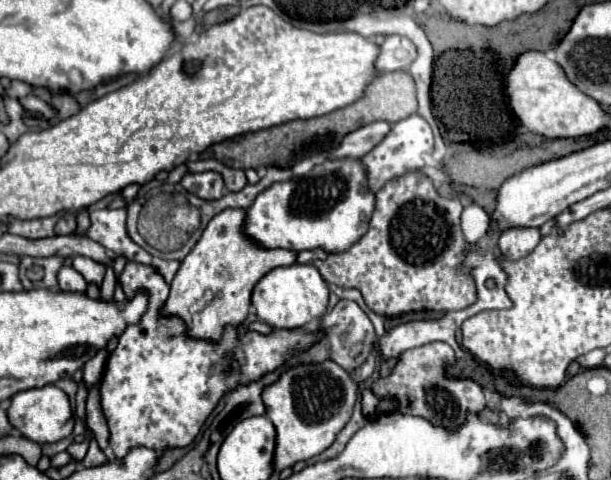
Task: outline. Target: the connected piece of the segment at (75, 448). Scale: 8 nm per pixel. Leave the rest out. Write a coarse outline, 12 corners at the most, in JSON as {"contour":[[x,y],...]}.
{"contour":[[85,433],[82,443],[73,442],[67,449],[72,459],[81,461],[88,450],[92,433]]}

